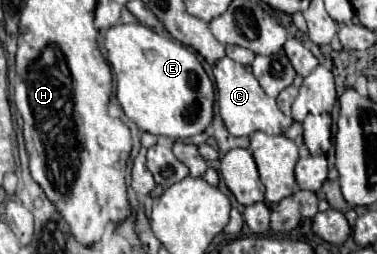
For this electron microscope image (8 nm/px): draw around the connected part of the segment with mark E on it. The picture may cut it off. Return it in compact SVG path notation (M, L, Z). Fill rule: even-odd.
M142 23L110 27L104 47L116 75L116 97L124 113L142 131L186 139L212 123L214 87L190 47L158 35Z

